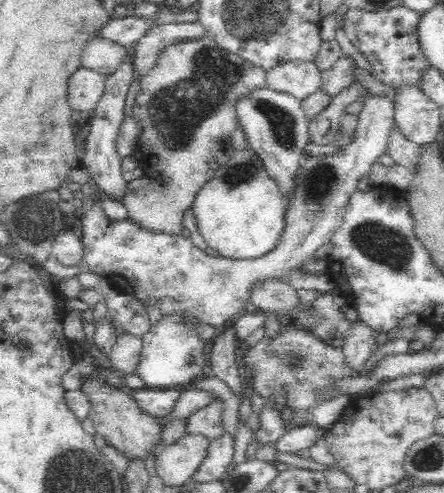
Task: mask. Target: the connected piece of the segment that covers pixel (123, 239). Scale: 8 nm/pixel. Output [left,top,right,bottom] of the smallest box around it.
[41,95,396,327]

